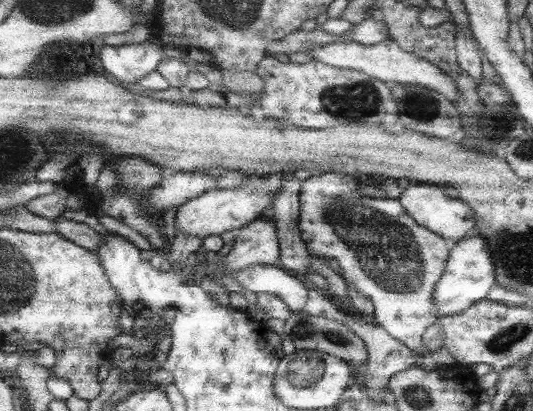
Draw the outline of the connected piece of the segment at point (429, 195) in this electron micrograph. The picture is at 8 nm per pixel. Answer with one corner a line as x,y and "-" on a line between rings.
433,183
411,186
404,189
398,201
416,224
443,238
451,238
454,243
474,234
475,214
471,207
460,198
454,199
447,196
442,186

